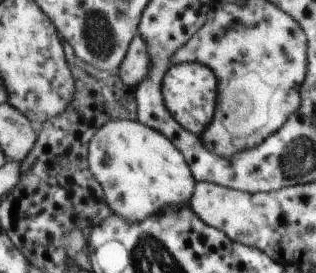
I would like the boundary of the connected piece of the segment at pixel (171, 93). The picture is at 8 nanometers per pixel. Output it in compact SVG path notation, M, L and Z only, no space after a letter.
M199 63L171 65L163 77L162 97L171 116L187 129L201 137L203 131L216 119L217 81L210 68Z

